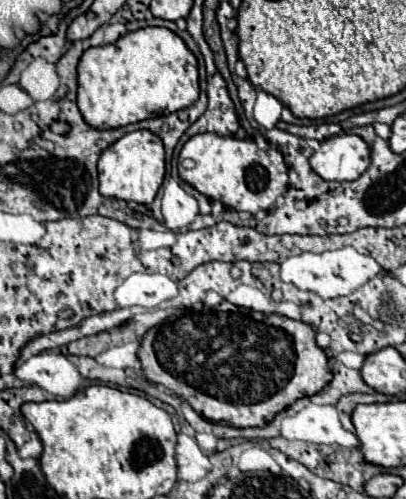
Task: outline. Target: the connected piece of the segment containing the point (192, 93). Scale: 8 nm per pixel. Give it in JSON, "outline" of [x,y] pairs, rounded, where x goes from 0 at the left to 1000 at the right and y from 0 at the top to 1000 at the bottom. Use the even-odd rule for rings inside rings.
{"outline":[[[406,54],[337,58],[273,90],[214,98],[190,130],[190,154],[190,214],[209,246],[244,263],[421,230],[475,210],[490,194],[485,118]]]}

